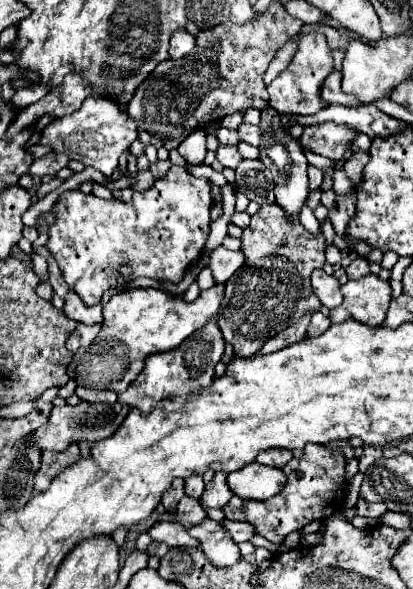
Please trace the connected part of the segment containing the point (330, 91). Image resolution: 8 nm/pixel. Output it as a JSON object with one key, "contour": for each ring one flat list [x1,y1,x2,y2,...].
{"contour":[[334,70,334,72,324,80,324,86,322,86,322,92,320,92,320,94,322,94,322,100,328,102,328,104,340,104,340,106,346,106,346,108,360,106,358,96,342,92,342,88,340,88,340,78,342,78,342,74]]}

